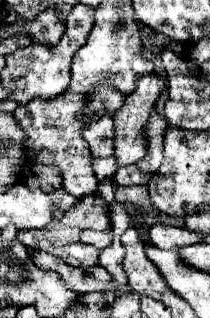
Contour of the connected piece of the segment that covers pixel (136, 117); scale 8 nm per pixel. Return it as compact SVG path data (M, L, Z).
M152 72L148 76L140 76L140 80L136 80L136 90L132 94L128 94L124 98L124 106L112 114L112 120L114 120L114 158L116 158L118 168L136 164L138 160L142 160L146 156L148 142L144 136L144 124L148 122L152 108L156 106L156 102L160 100L160 96L164 94L166 88L168 88L168 82L158 72Z

